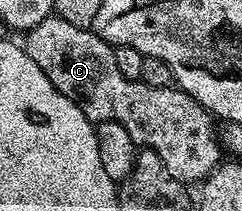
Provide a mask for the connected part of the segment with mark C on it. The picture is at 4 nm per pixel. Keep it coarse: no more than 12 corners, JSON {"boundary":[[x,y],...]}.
{"boundary":[[52,16],[27,55],[92,123],[121,124],[179,182],[220,165],[216,119],[125,80],[115,47]]}

